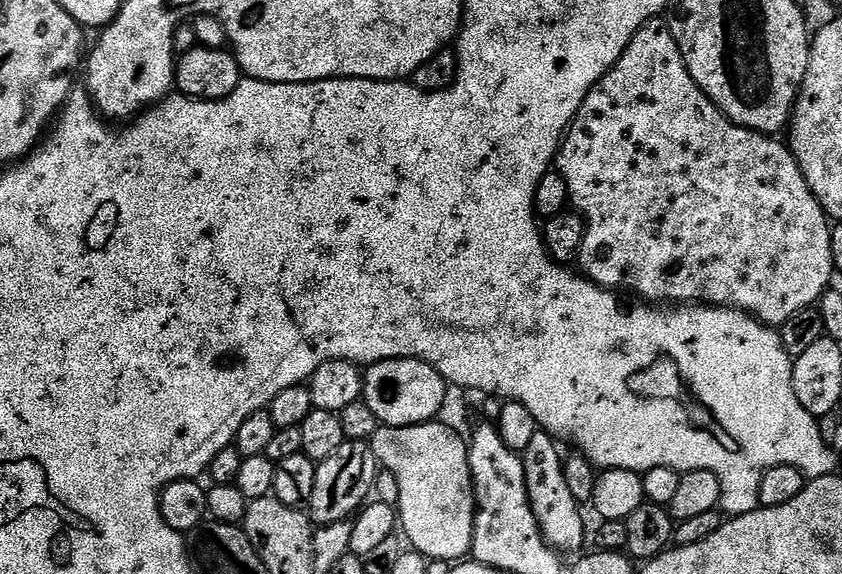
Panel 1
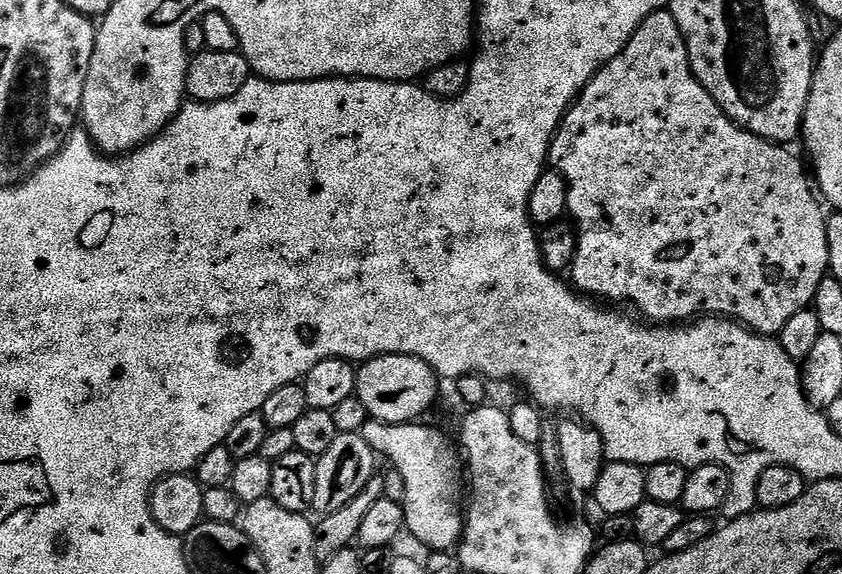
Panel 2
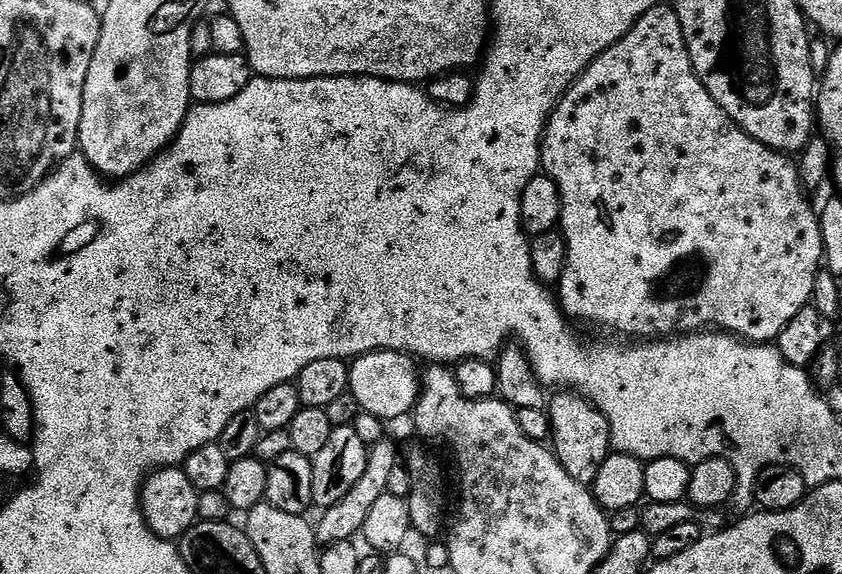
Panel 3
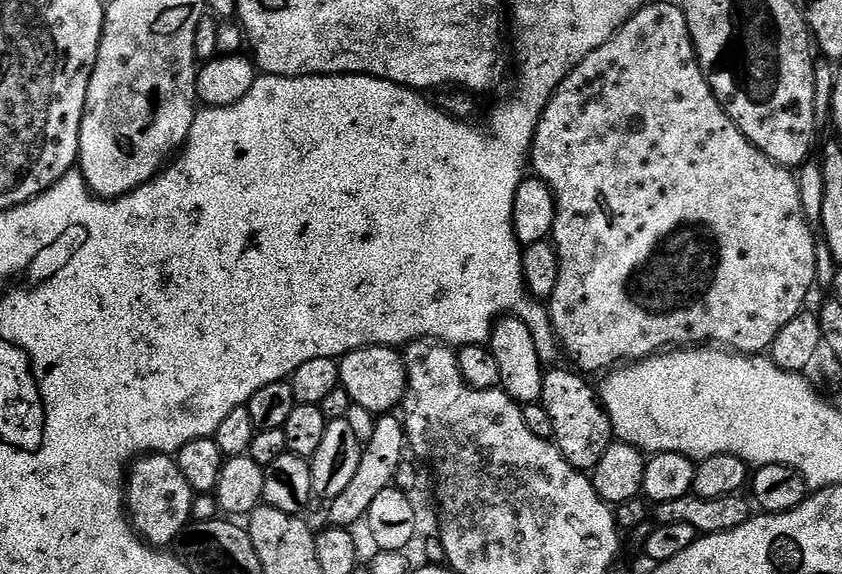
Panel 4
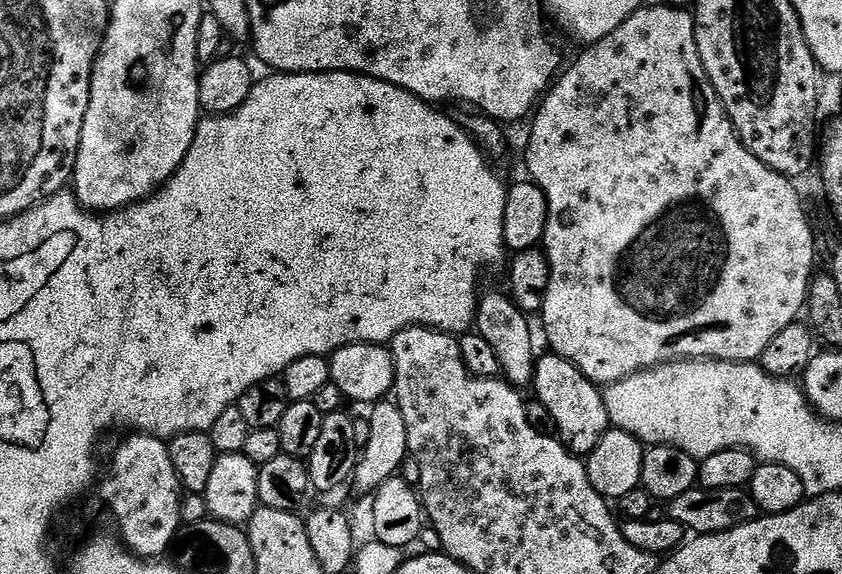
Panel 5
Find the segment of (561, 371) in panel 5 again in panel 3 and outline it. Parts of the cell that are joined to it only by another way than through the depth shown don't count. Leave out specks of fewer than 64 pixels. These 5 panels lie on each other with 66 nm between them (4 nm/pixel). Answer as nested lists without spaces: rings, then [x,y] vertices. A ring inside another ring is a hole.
[[[570,390],[559,391],[553,396],[555,397],[551,397],[548,402],[553,452],[570,478],[574,478],[579,484],[590,486],[612,452],[609,420],[588,400]]]

